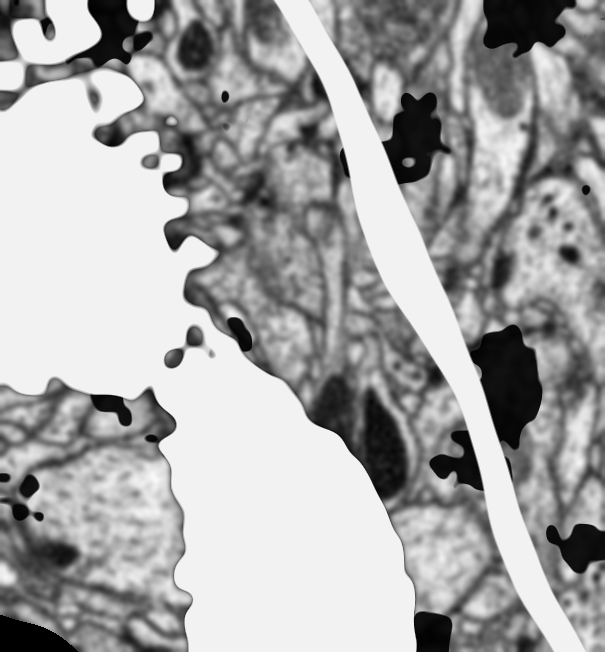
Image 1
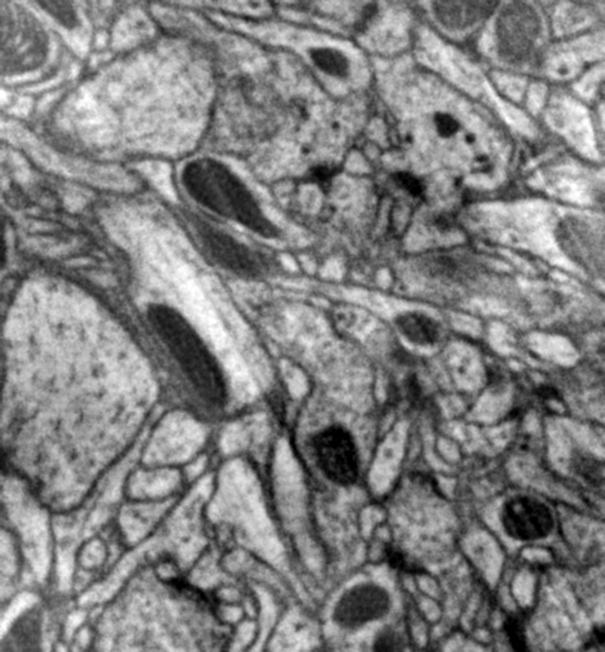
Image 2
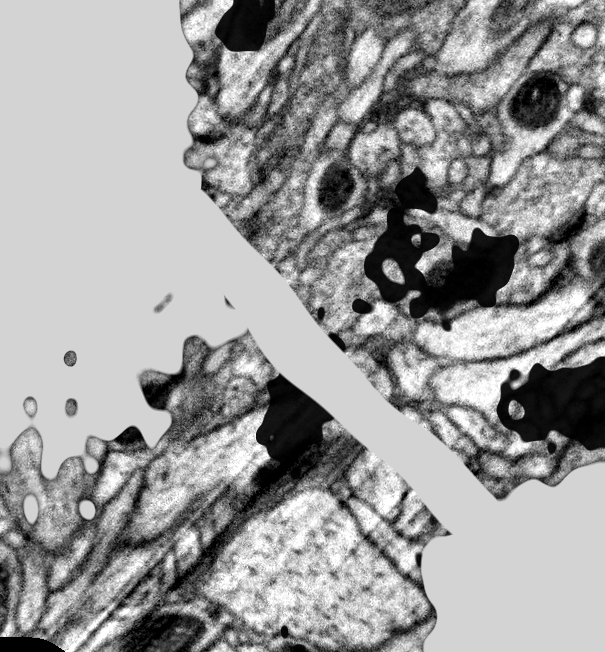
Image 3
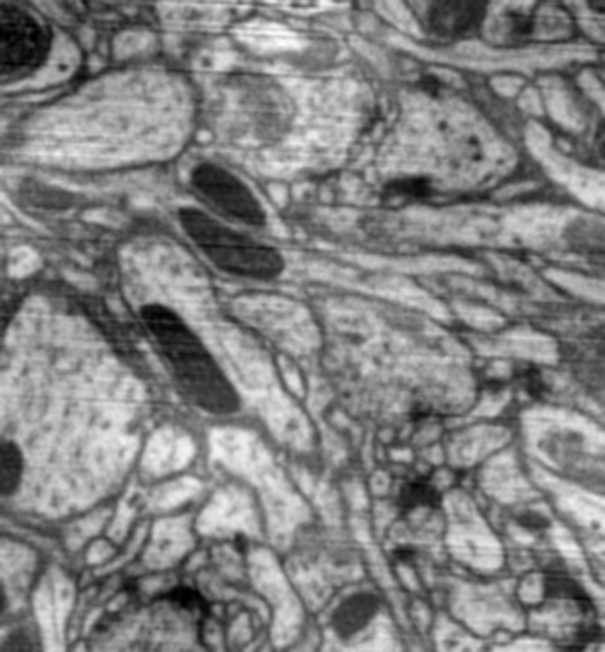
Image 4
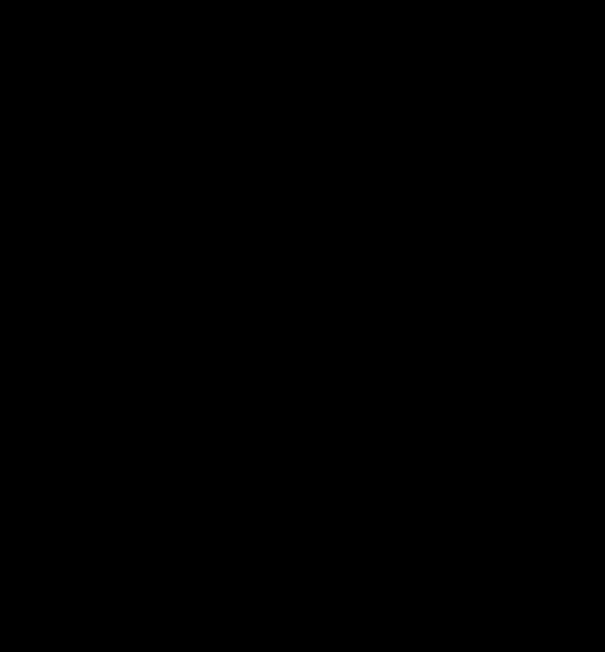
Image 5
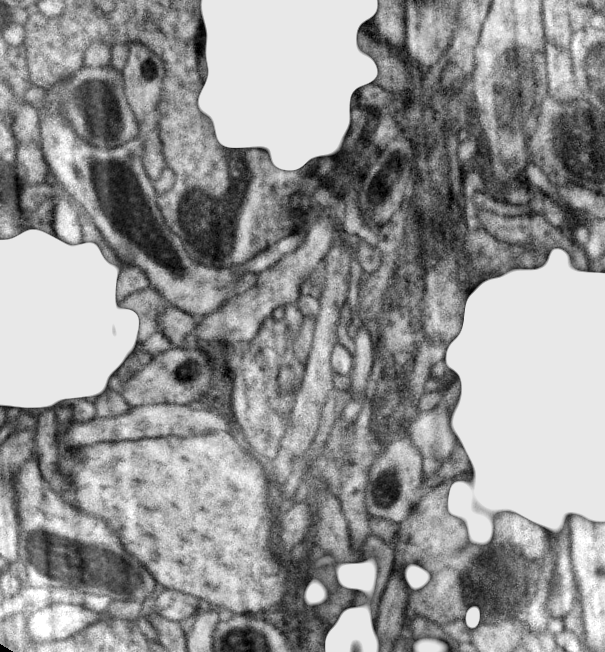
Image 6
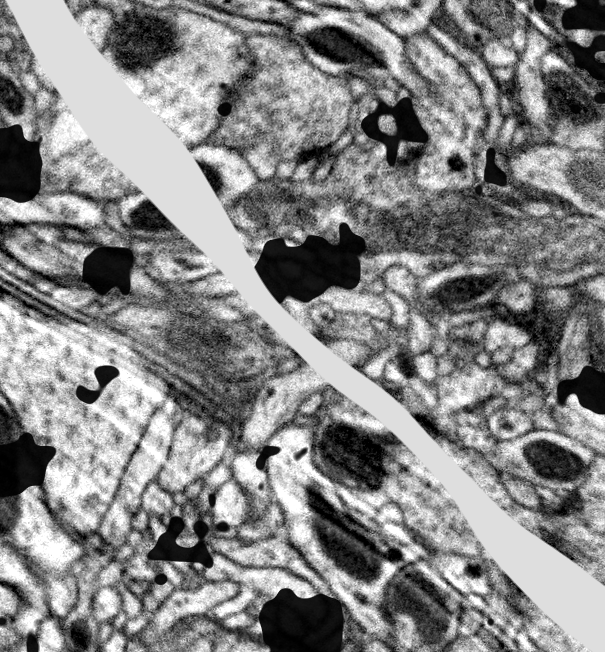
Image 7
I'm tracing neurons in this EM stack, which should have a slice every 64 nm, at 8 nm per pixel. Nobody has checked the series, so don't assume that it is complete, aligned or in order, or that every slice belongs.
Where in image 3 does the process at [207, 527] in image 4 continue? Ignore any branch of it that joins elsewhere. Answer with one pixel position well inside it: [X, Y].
[486, 384]

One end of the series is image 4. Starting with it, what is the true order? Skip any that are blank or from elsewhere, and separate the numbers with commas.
4, 1, 2, 3, 7, 6

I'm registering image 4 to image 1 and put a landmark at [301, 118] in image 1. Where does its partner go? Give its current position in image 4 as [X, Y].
[505, 394]

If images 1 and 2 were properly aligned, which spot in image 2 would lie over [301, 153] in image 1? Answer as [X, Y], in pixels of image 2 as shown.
[473, 380]

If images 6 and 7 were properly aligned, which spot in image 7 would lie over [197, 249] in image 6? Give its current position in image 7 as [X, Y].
[328, 461]

